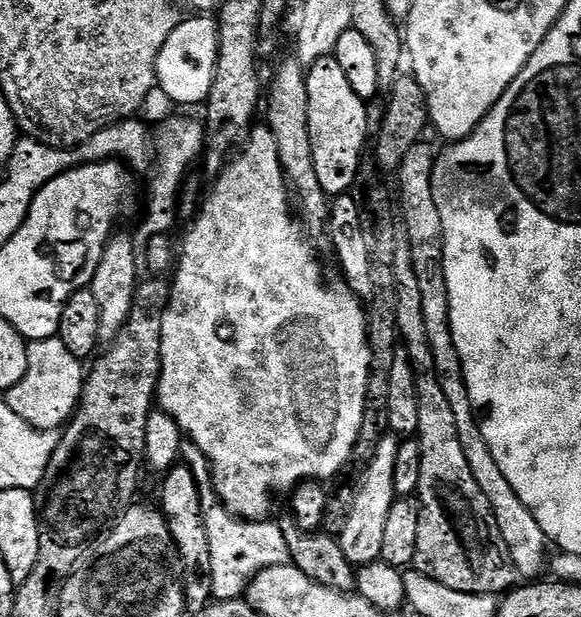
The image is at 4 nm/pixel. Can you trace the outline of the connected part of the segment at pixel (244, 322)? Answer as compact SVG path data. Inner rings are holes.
M254 125L249 141L241 147L214 182L217 183L214 184L209 199L206 202L204 199L199 213L192 219L193 227L190 228L185 243L182 246L180 243L179 246L179 259L169 287L169 303L163 316L161 375L155 402L164 413L172 416L182 435L197 446L200 457L208 460L220 505L242 520L260 522L270 517L273 494L292 492L301 482L332 480L343 468L343 464L347 464L355 448L355 440L359 440L359 428L363 428L363 408L367 404L367 384L371 368L369 323L366 307L361 307L364 306L362 299L351 293L348 286L328 286L325 283L325 274L313 255L313 246L305 239L306 227L295 217L291 191L279 160L279 148L268 125Z

